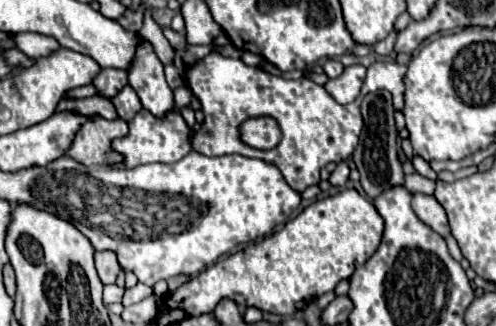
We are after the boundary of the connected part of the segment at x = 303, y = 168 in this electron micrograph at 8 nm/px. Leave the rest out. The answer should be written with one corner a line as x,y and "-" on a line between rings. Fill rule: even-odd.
211,52
197,64
187,70
187,84
195,98
201,102
201,110
205,120
199,132
193,136
191,144
195,152
205,156
223,156
223,154
243,154
249,158
261,158
265,162
275,164
287,184
303,192
309,186
319,182
319,170
329,162
343,162
347,160
363,130
363,118
359,112
361,100
365,94
387,90
393,94
395,110
403,110
403,76
407,72
407,64
399,62
375,62
367,68
367,78
363,82
361,94
351,104
337,104
323,86
299,78
299,80
285,80
279,76
271,76
261,68
247,66
243,60
225,58
217,52
-
257,116
271,116
277,120
281,130
281,142
273,150
257,150
241,142
239,126
247,118

